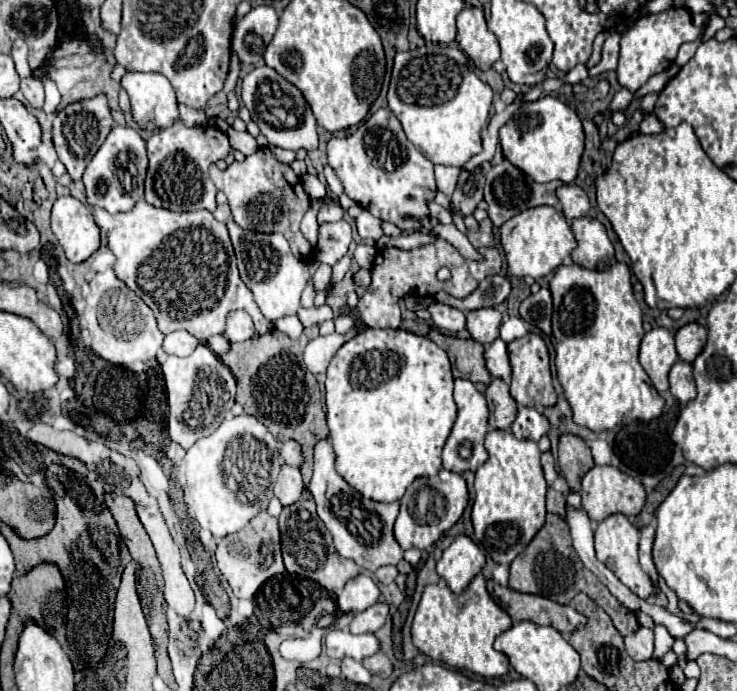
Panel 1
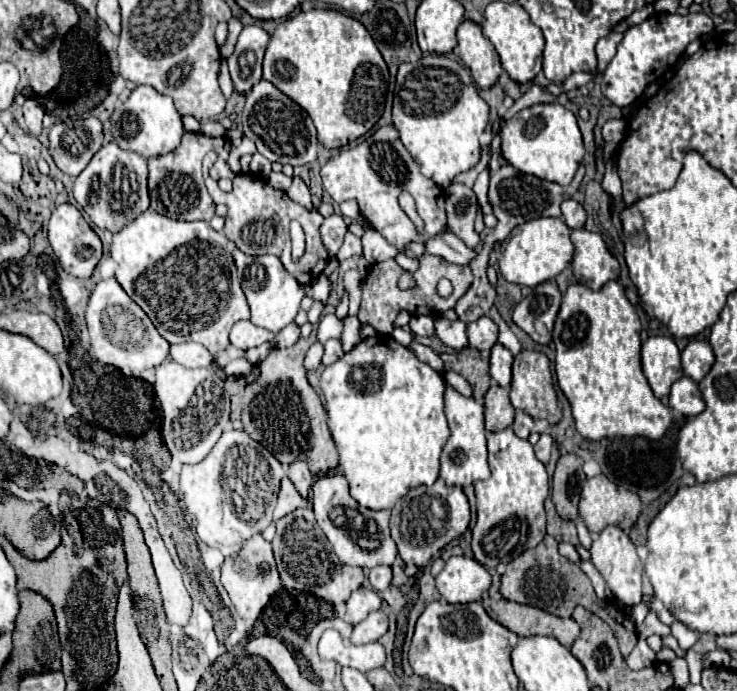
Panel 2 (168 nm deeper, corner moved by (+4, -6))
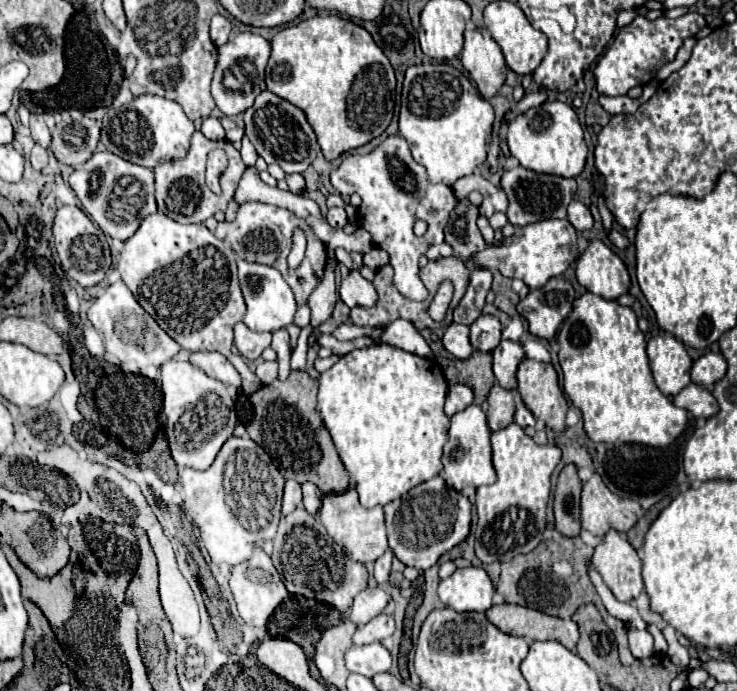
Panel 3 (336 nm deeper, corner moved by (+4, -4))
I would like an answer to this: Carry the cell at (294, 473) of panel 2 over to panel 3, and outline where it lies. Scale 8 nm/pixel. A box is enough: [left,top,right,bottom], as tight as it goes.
[301,482,323,514]

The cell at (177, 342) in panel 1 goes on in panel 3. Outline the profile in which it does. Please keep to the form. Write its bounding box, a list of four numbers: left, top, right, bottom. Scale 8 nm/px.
[189,352,241,388]

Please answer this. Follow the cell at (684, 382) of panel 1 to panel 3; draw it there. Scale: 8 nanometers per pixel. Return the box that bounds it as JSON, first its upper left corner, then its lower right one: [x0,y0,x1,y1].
[673,382,719,418]

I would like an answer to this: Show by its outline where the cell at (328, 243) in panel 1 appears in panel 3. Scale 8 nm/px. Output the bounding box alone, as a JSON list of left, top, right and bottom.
[327,208,347,228]

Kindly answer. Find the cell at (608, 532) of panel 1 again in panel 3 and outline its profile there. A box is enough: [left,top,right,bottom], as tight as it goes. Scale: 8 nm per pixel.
[591,532,643,602]

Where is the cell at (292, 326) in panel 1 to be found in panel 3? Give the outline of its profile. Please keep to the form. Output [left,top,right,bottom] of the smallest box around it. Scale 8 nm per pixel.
[235,322,271,360]

